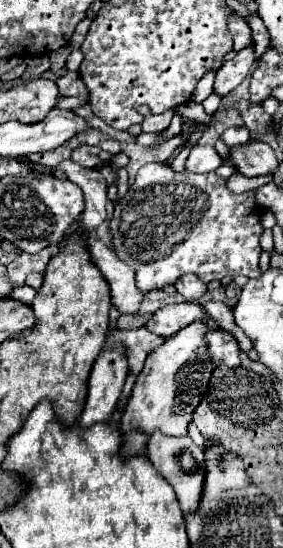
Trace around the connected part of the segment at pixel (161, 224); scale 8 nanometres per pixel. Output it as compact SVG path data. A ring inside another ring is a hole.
M148 163L142 167L142 171L138 171L134 185L116 203L110 225L114 235L114 253L124 263L132 263L136 267L136 283L142 293L162 289L166 283L176 283L178 275L182 273L194 273L206 283L228 275L258 277L258 259L262 253L260 235L264 231L260 225L262 211L264 209L256 203L254 191L240 195L230 193L226 179L218 177L216 173L176 173L168 163Z

